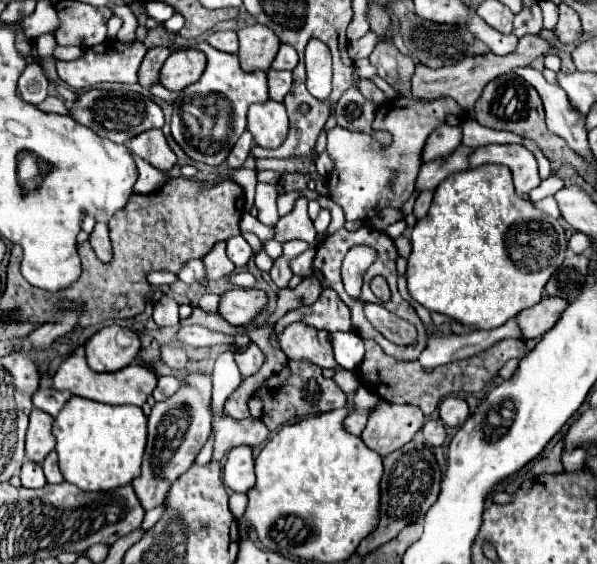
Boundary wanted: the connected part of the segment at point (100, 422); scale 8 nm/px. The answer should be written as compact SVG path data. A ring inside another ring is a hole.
M71 397L53 421L59 469L67 483L83 491L109 491L135 479L147 443L147 417L137 405L105 405Z

